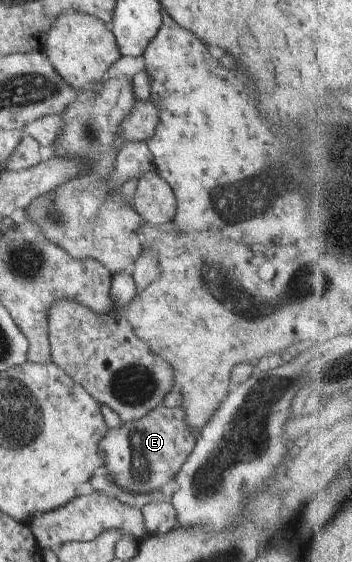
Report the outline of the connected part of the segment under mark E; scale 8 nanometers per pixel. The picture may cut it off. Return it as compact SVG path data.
M158 405L142 419L123 422L118 429L110 428L98 443L98 451L104 455L104 467L110 470L112 481L122 490L149 493L160 491L176 478L196 442L197 437L188 429L182 407Z

